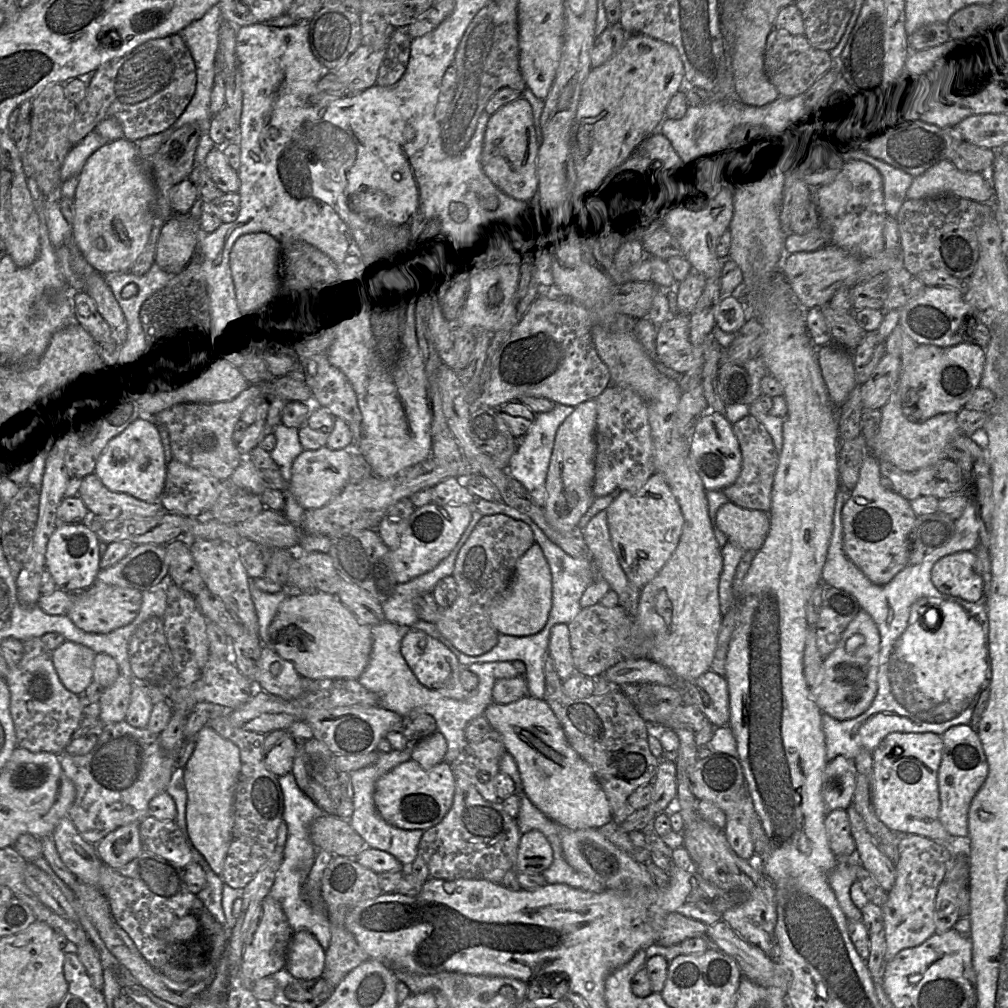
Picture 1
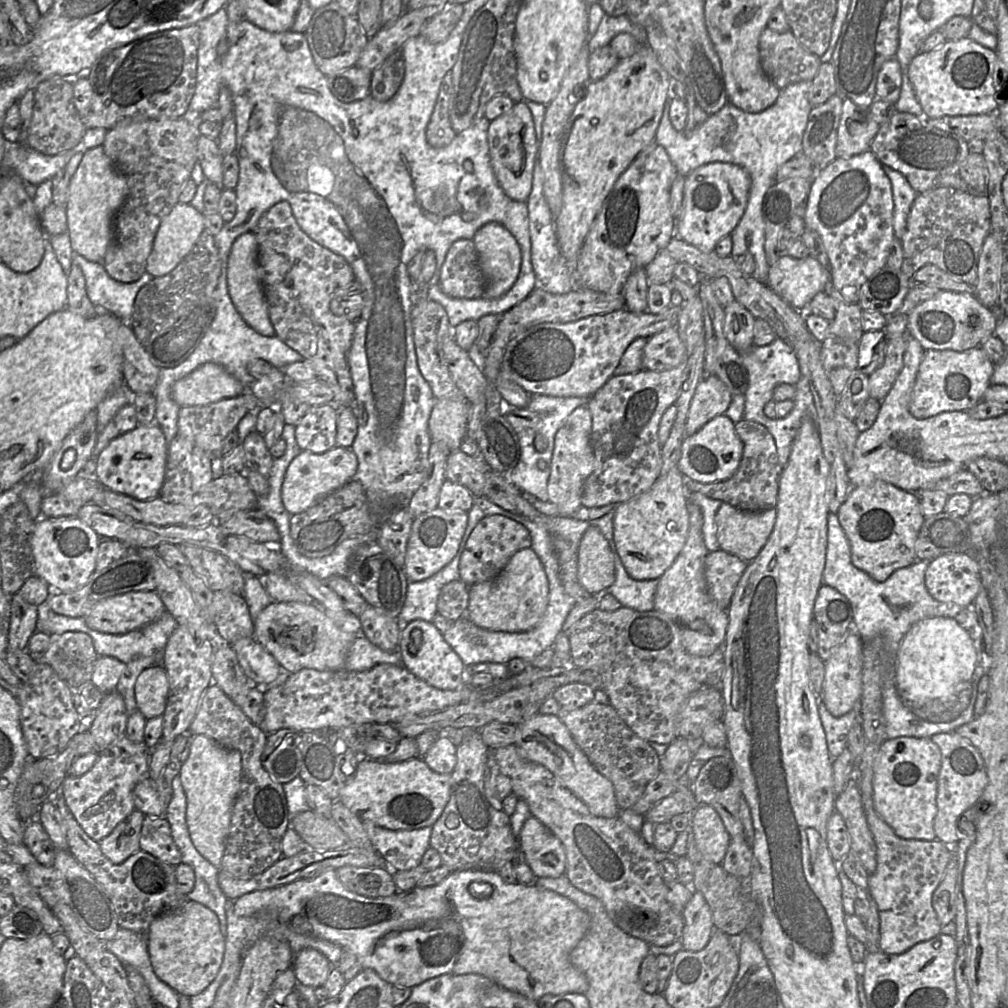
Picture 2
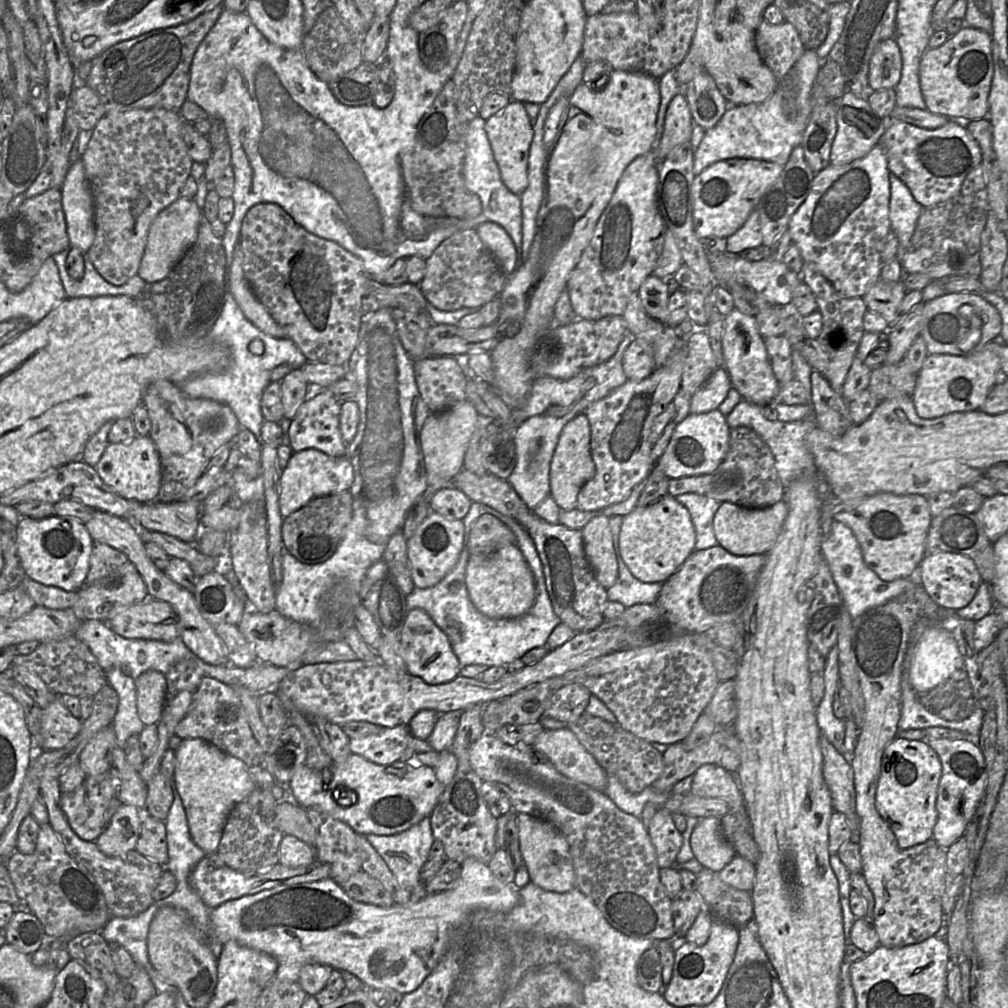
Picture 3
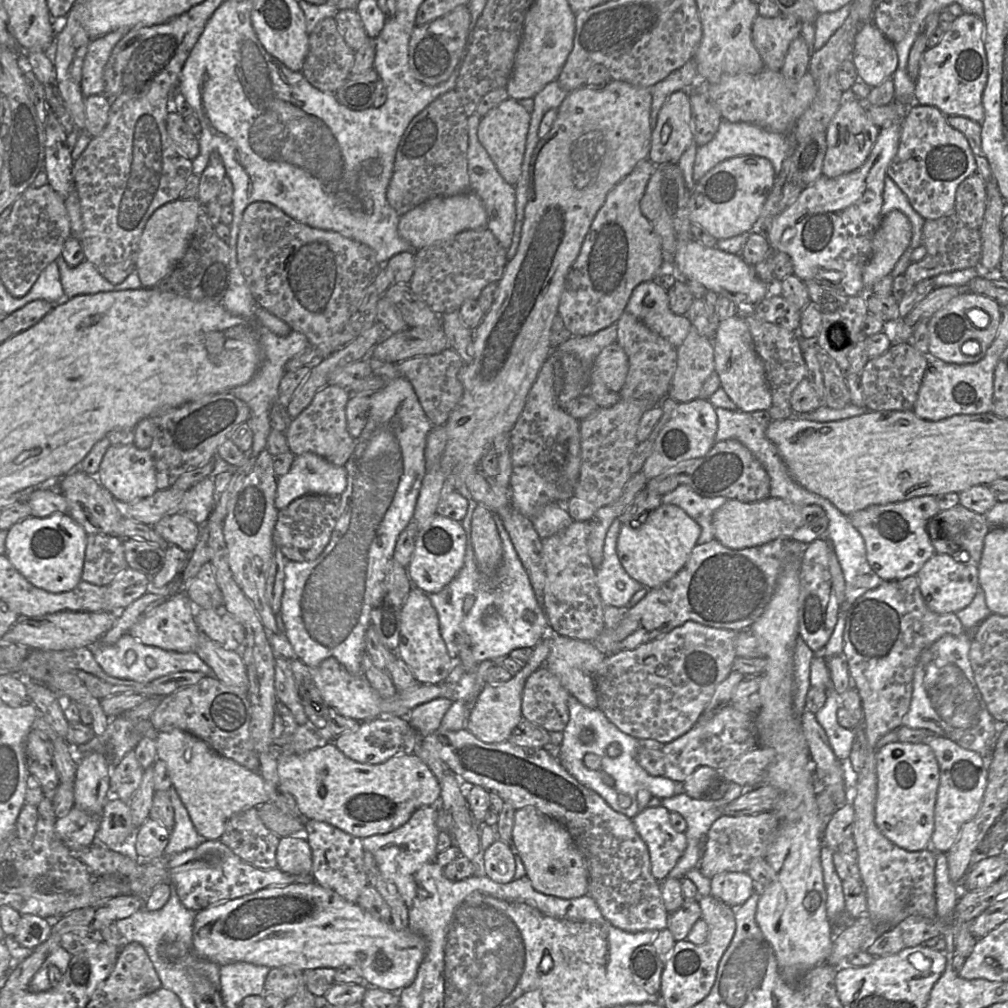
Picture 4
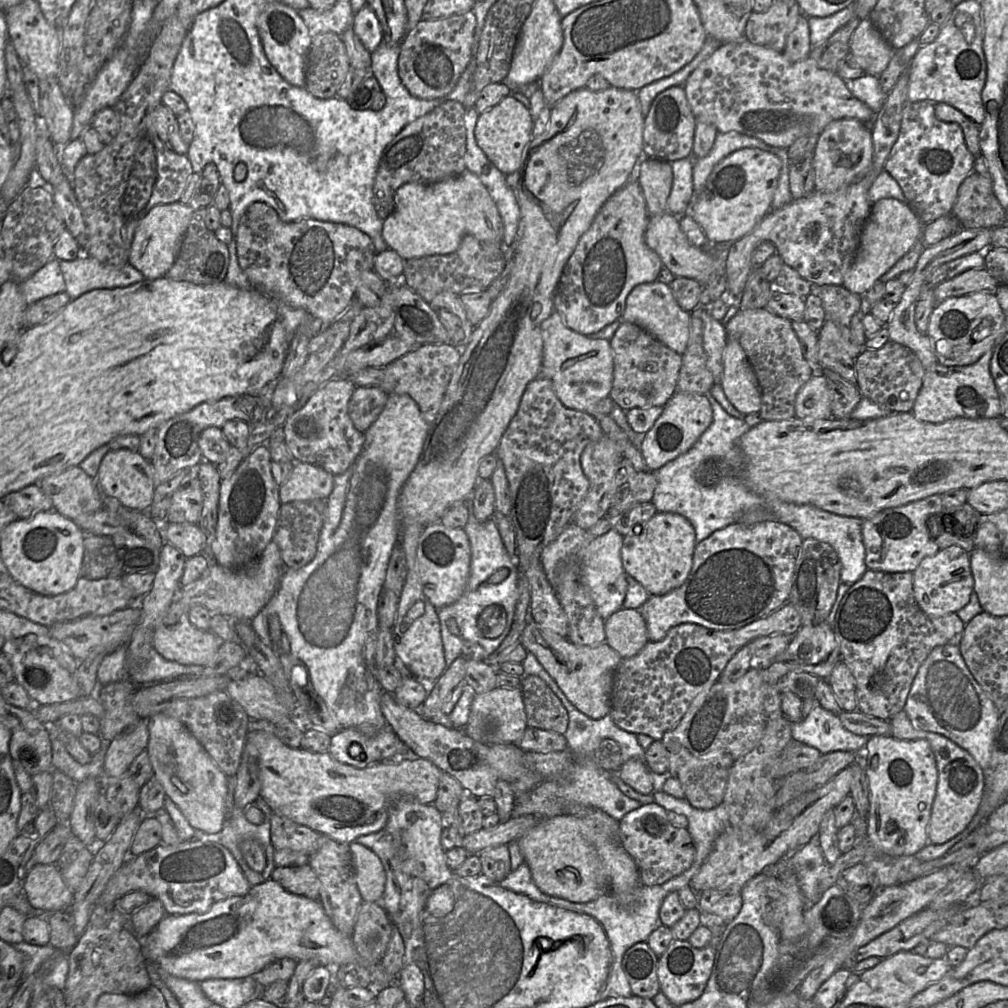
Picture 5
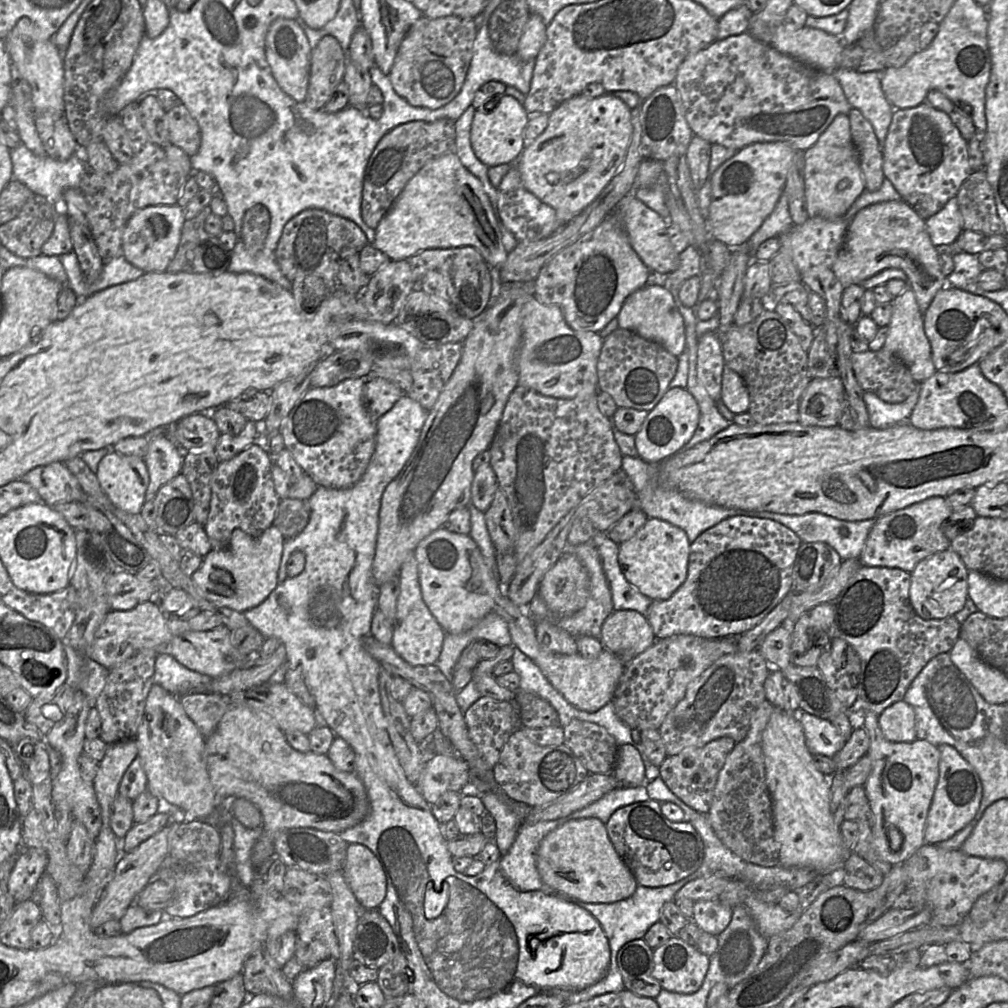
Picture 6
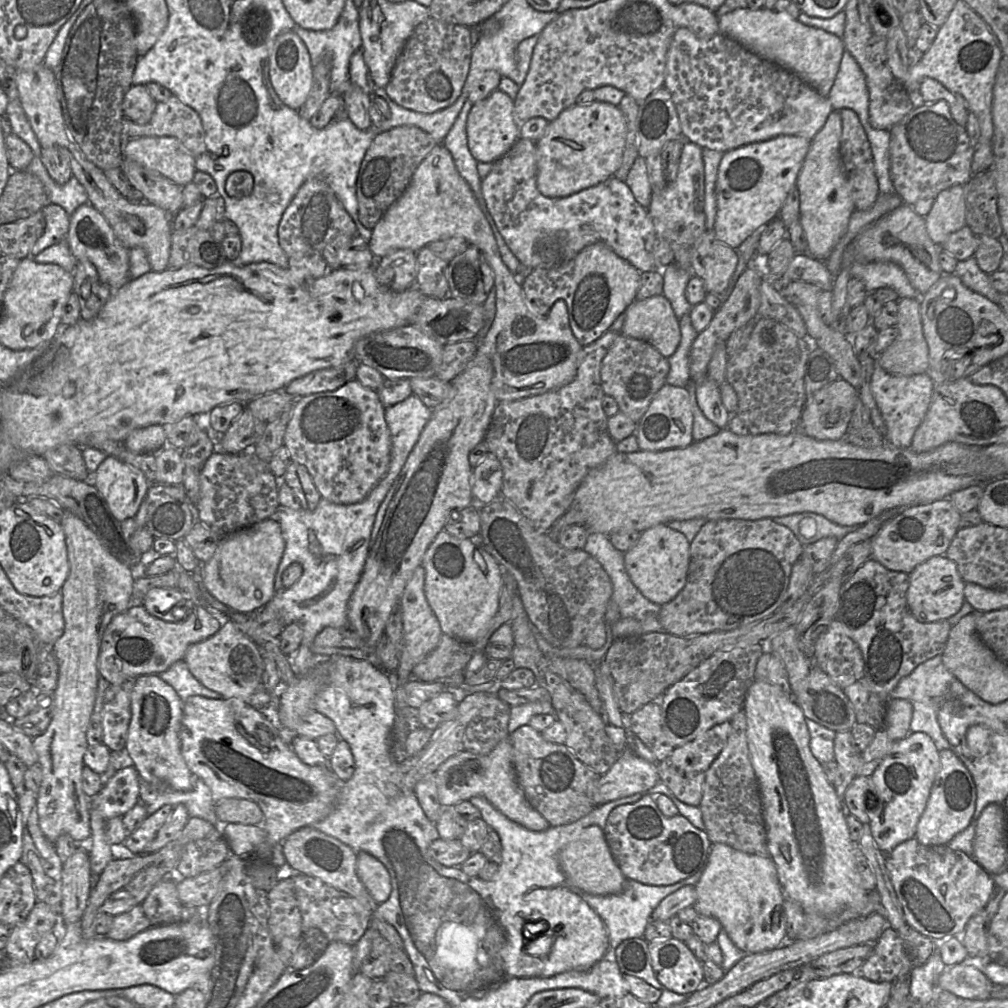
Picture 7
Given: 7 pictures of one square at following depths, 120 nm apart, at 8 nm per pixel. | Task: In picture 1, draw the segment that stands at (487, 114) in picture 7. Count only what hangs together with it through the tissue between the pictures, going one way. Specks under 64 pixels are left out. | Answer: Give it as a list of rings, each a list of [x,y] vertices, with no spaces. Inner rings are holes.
[[[520,97],[490,116],[482,151],[482,168],[495,186],[512,200],[529,201],[538,187],[538,145],[531,104]]]

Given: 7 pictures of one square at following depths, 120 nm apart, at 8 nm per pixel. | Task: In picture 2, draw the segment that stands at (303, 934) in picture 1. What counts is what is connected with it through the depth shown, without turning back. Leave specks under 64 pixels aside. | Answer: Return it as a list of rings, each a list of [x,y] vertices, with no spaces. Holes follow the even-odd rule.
[[[304,948],[294,955],[291,969],[298,983],[315,989],[323,987],[332,967],[321,952]]]

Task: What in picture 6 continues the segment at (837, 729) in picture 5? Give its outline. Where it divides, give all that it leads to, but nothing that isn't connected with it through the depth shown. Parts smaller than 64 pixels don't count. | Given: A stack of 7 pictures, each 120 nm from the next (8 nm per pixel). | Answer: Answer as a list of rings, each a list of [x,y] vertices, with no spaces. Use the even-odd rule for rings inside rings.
[[[801,711],[798,719],[802,725],[807,748],[814,755],[832,758],[846,744],[832,722]]]

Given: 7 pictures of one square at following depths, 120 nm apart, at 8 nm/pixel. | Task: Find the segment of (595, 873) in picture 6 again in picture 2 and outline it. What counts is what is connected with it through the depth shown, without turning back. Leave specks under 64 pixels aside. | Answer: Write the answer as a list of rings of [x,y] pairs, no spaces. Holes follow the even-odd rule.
[[[531,816],[523,824],[519,846],[525,860],[537,878],[558,878],[566,872],[566,853],[561,841],[537,818]]]

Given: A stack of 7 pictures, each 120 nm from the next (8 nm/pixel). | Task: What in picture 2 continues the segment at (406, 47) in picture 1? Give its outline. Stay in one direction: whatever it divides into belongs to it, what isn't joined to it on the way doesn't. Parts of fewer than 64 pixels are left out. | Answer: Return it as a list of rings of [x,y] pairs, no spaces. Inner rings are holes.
[[[397,50],[373,71],[371,96],[380,102],[389,101],[398,92],[404,76],[404,56]]]

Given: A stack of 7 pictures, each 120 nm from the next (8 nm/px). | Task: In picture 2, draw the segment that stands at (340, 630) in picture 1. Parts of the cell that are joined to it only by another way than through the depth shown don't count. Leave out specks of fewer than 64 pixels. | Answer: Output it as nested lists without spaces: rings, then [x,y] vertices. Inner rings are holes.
[[[272,602],[254,620],[253,636],[284,671],[294,673],[304,668],[319,671],[344,669],[349,645],[357,635],[342,631],[314,604]]]

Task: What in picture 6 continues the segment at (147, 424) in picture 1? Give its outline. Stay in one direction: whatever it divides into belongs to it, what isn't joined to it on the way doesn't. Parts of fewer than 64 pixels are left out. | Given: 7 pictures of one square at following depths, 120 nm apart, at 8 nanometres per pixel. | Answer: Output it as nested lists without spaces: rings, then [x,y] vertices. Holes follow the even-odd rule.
[[[111,449],[99,462],[95,474],[102,490],[116,508],[140,514],[149,485],[144,459]]]

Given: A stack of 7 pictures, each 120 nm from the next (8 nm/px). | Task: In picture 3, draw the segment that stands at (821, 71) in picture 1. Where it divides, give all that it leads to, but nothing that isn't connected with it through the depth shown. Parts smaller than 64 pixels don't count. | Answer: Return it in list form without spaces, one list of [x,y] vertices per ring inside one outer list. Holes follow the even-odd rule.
[[[761,20],[755,33],[755,46],[777,80],[782,81],[805,51],[799,33],[789,22],[770,24]]]

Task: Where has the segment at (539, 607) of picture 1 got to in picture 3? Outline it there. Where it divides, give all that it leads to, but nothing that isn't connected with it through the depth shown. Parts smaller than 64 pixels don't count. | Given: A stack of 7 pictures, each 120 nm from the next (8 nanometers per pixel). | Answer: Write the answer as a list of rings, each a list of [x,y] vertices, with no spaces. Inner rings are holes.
[[[507,544],[489,555],[470,554],[465,580],[471,602],[481,614],[491,619],[521,617],[535,602],[532,571],[515,544]]]

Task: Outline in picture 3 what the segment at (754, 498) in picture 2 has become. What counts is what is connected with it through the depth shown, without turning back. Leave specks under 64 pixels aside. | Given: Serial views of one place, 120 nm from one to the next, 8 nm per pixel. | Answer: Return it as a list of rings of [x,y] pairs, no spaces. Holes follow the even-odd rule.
[[[739,426],[731,429],[728,452],[715,471],[670,479],[667,494],[676,497],[683,493],[695,493],[745,508],[765,508],[783,500],[785,492],[769,446],[752,428]]]

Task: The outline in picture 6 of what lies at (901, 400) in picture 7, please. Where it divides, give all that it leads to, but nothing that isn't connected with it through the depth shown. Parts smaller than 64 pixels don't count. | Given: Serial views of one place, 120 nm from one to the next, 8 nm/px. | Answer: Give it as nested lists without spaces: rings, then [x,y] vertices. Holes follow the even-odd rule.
[[[917,387],[911,395],[901,403],[887,403],[872,392],[864,392],[865,403],[870,427],[886,429],[900,423],[909,422],[910,415],[919,398],[920,388]]]

